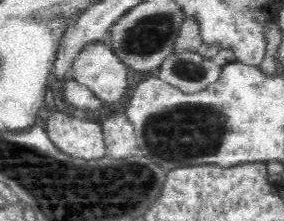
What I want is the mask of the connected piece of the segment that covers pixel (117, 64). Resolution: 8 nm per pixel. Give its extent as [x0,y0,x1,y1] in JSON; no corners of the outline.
[70,43,129,104]

